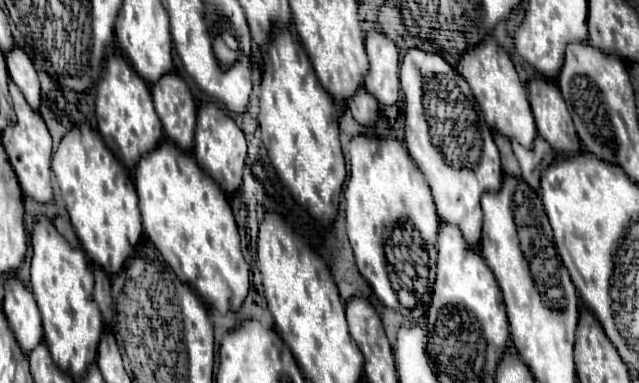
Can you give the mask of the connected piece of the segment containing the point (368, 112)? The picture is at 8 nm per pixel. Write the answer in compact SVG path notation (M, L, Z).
M360 87L354 93L354 97L350 97L346 101L346 107L350 109L350 113L354 115L354 119L358 123L362 123L362 125L374 125L376 123L376 117L378 117L378 101L364 87Z

